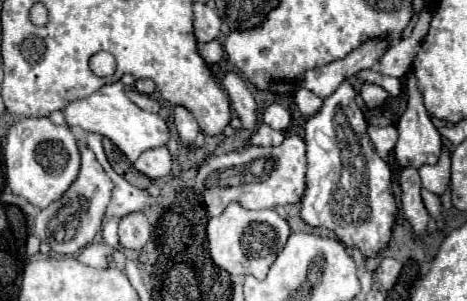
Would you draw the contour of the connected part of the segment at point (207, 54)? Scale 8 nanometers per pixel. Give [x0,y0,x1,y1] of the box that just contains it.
[198,42,224,64]

